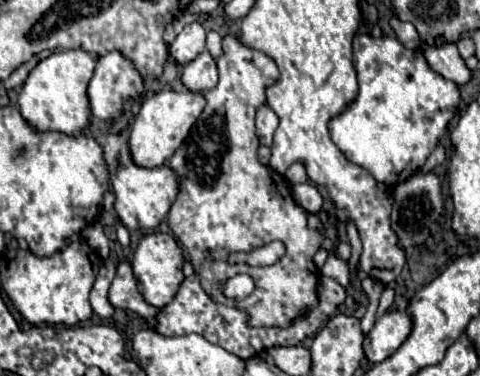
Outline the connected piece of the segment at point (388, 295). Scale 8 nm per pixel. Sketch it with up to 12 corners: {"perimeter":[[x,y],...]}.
{"perimeter":[[384,289],[378,313],[384,315],[392,307],[394,291]]}

